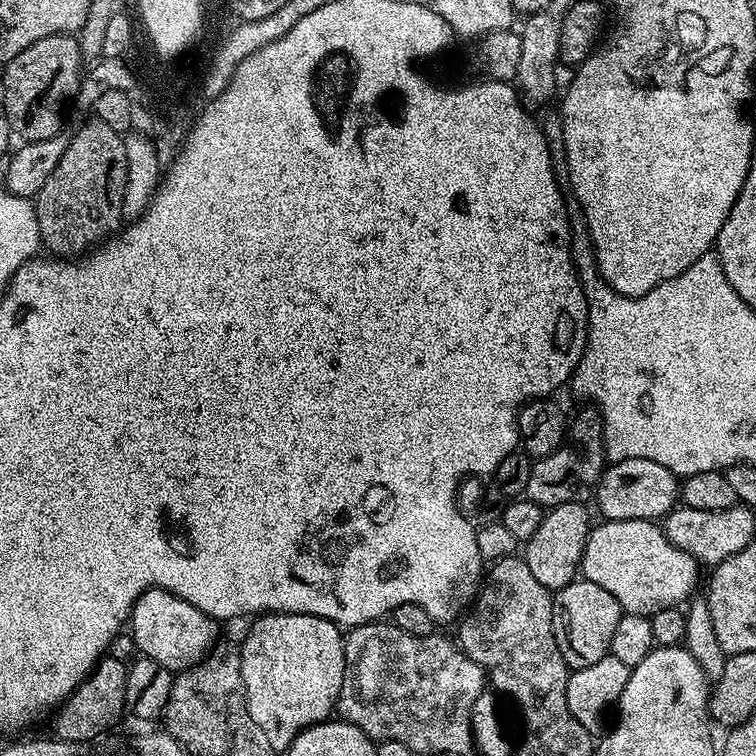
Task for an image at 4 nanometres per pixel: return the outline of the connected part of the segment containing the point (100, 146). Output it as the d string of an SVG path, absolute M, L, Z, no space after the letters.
M95 118L89 120L89 124L71 133L65 153L34 197L41 245L45 249L49 248L52 251L49 253L56 258L79 258L115 236L122 227L122 206L126 190L126 140L121 133L110 130L106 122Z

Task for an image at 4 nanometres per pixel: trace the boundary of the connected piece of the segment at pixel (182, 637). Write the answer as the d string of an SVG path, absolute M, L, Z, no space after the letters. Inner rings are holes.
M151 588L132 603L131 628L132 640L141 657L148 657L164 670L183 670L199 664L213 651L218 624L211 616L198 610L198 606L190 606L190 602L161 588Z

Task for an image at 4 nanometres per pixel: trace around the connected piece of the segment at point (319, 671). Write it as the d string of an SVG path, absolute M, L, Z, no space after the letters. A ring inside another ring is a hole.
M289 612L260 614L251 624L252 629L244 636L244 645L238 648L245 688L244 702L250 718L254 718L272 749L280 754L292 745L302 729L311 724L322 724L333 715L336 702L345 691L342 632L337 624L326 618Z

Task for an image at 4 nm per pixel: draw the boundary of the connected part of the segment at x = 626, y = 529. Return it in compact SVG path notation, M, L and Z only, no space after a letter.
M604 520L597 528L595 525L589 531L586 550L580 563L583 579L614 594L625 613L649 618L658 611L683 605L693 595L691 592L696 588L696 568L698 569L697 560L674 546L674 542L666 538L663 527L651 520Z

